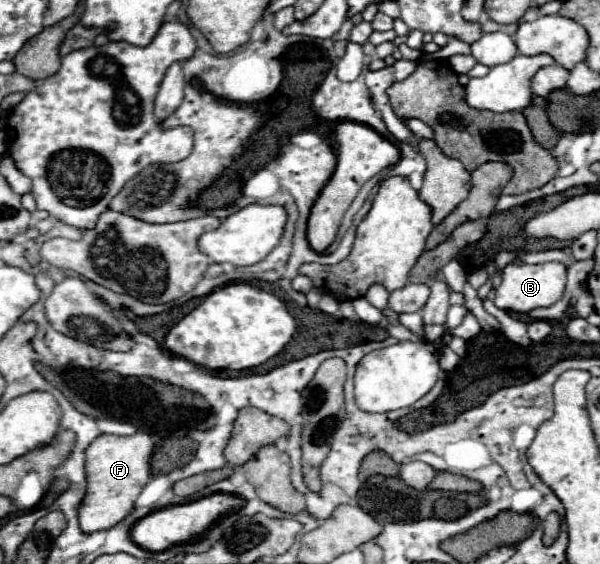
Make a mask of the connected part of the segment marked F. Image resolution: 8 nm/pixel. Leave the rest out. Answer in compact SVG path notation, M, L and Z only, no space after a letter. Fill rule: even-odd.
M136 432L132 436L102 434L90 444L90 448L86 448L86 496L78 508L82 532L90 534L108 530L130 514L138 494L150 480L152 448L154 442L146 432Z

